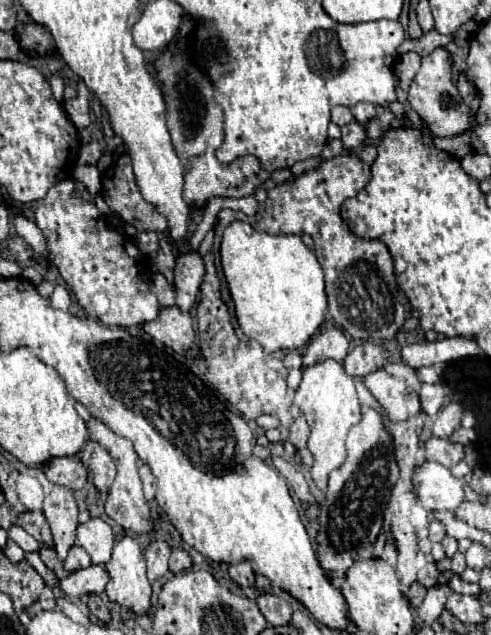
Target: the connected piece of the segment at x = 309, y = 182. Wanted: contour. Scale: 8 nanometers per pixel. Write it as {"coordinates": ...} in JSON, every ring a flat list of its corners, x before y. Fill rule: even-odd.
{"coordinates":[[355,152,341,154,333,160,323,162,319,168,305,172,293,180,277,184,267,192,267,200,259,204,257,210,257,226,267,234,311,234,315,242,317,260,325,272,325,290,329,296,329,312,333,320,355,340,355,342,375,342,379,340,395,340,397,332,403,328,405,320,409,318,407,298,399,294,399,284,395,278,393,256,389,248,381,240,365,240,355,236,345,220,341,218,341,206,347,198,357,196,371,178,371,166,365,164]]}

